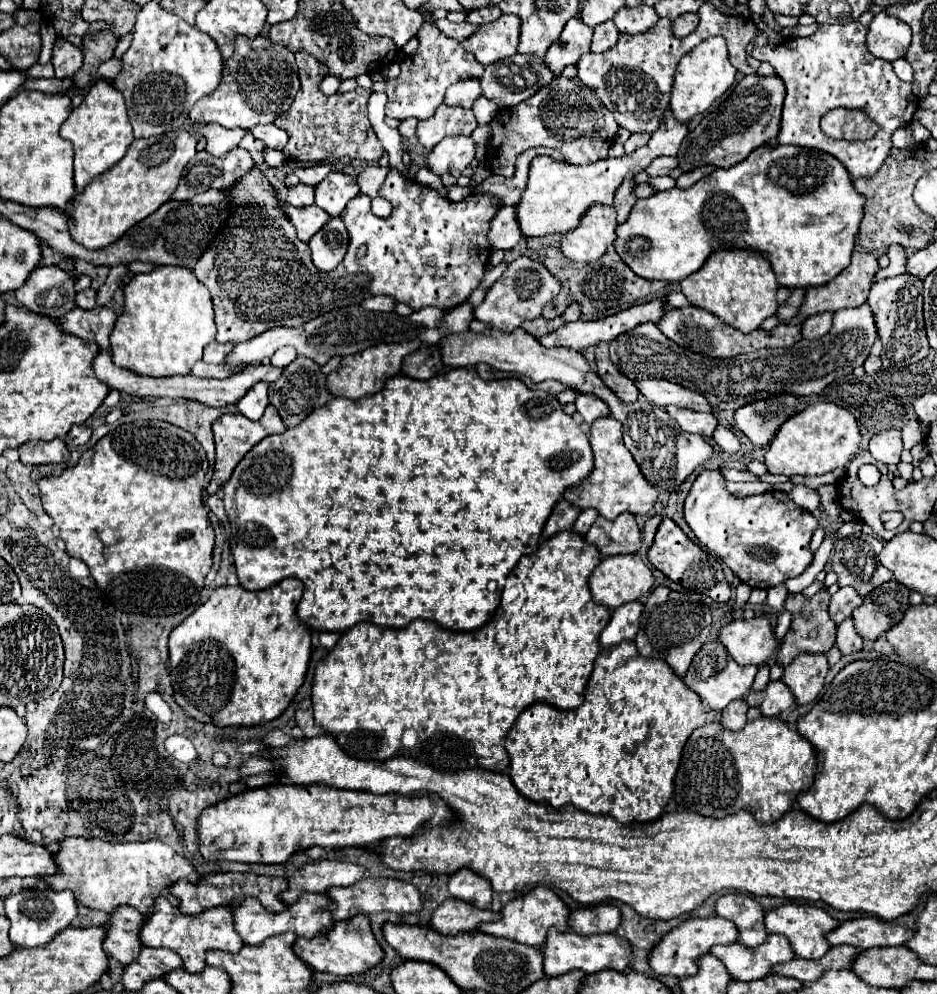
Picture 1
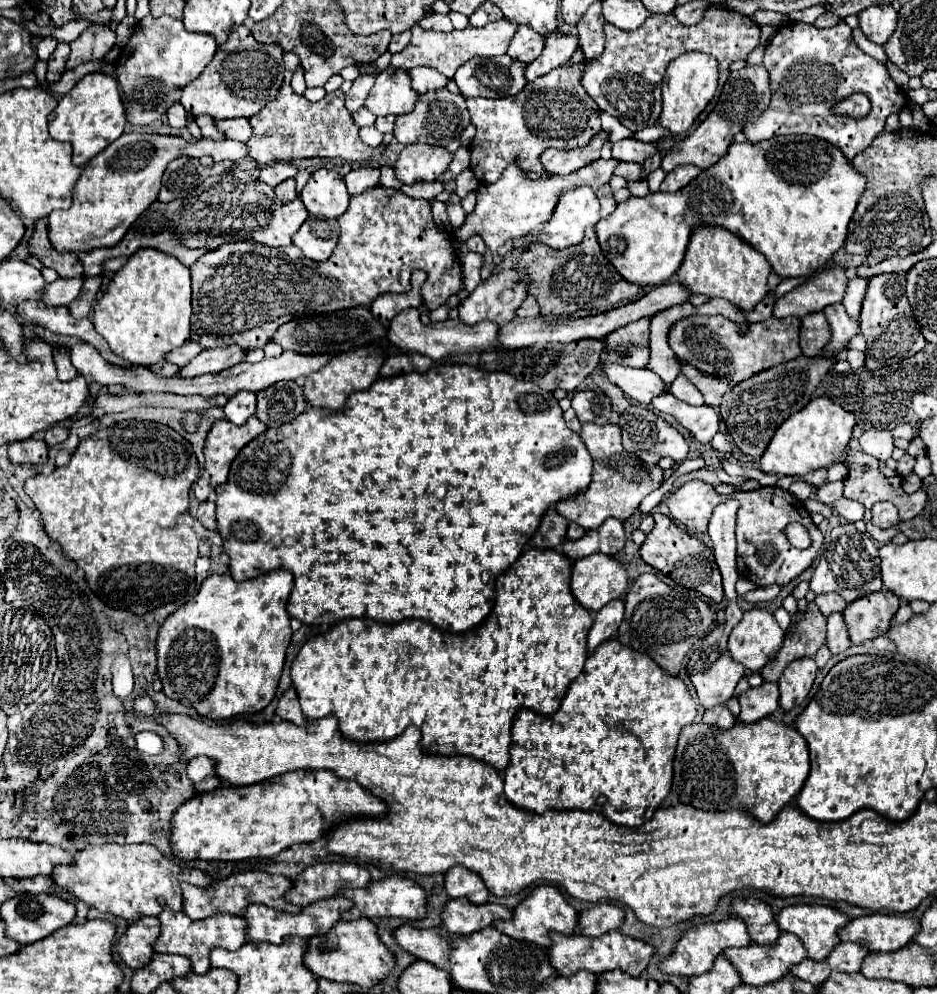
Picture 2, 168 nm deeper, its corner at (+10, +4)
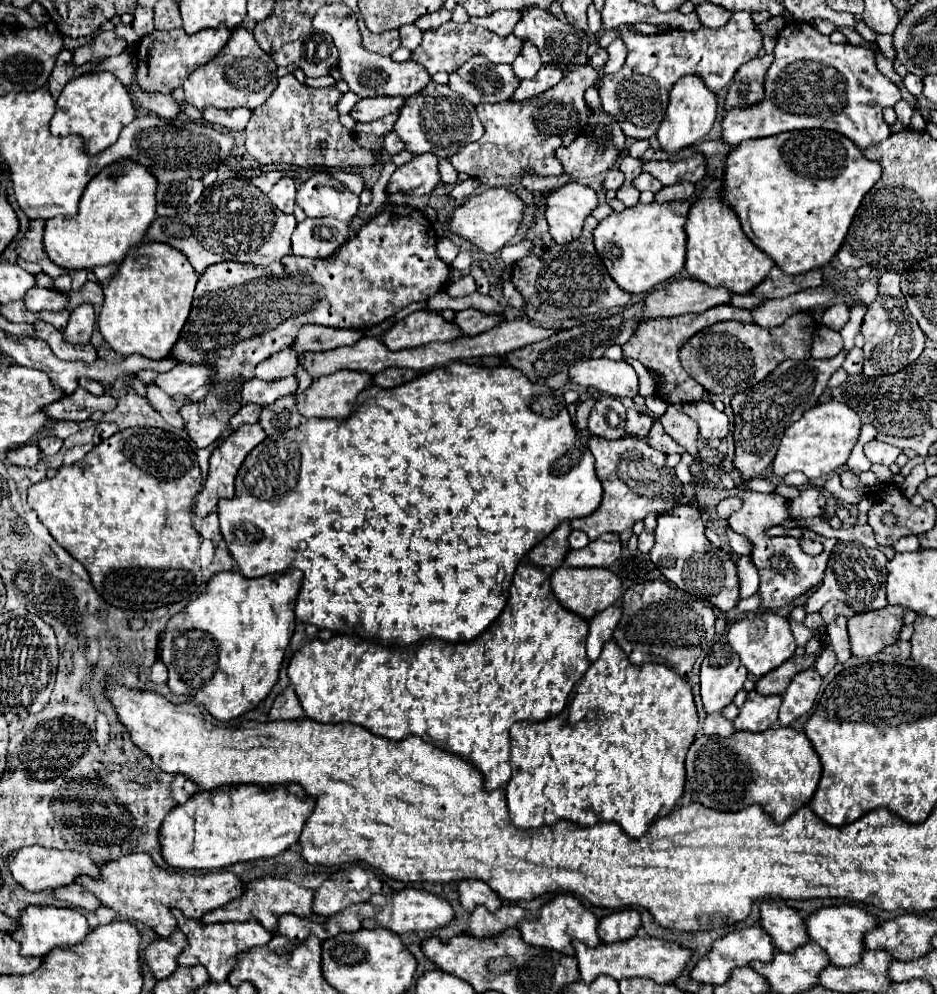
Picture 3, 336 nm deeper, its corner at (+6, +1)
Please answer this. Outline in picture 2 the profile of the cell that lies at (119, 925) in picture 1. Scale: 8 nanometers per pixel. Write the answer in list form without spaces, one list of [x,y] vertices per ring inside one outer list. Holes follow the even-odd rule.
[[[157,917],[139,919],[139,923],[129,923],[125,935],[119,939],[121,959],[133,967],[145,967],[153,959],[153,945],[161,933],[161,923]]]

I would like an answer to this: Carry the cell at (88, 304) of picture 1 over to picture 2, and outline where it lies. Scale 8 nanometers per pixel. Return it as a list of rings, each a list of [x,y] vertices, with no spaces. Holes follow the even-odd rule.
[[[57,279],[43,289],[43,303],[45,305],[69,305],[81,291],[83,279]]]

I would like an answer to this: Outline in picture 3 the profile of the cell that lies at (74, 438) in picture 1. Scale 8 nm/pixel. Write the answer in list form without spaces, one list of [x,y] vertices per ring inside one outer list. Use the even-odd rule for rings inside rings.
[[[45,436],[45,438],[41,438],[41,440],[37,442],[37,446],[41,448],[41,452],[43,452],[45,456],[51,456],[51,454],[57,454],[57,452],[61,450],[63,440],[57,438],[57,436]]]

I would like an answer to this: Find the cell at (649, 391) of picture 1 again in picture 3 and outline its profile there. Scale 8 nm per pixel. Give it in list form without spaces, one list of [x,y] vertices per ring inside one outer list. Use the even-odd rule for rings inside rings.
[[[607,358],[583,360],[571,366],[571,382],[581,386],[591,386],[599,392],[617,398],[635,398],[639,396],[639,376],[631,364],[625,360],[613,362]]]

